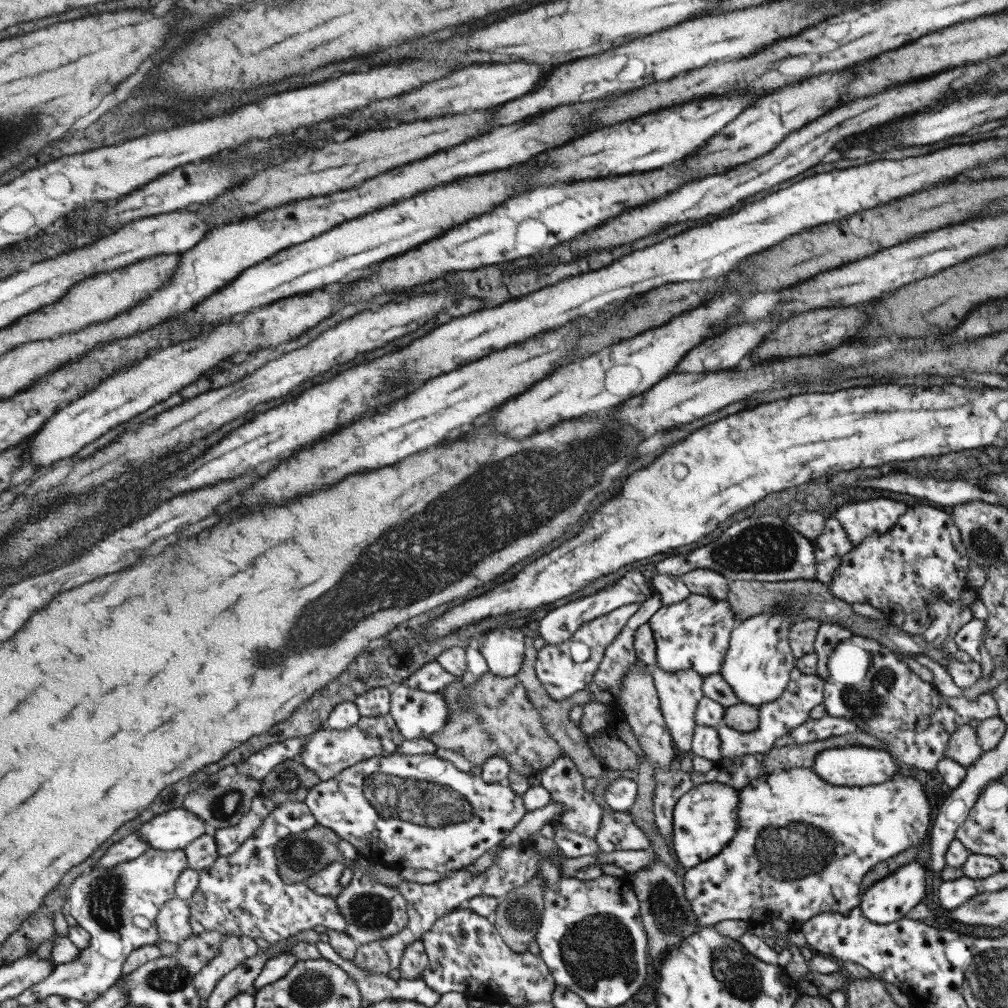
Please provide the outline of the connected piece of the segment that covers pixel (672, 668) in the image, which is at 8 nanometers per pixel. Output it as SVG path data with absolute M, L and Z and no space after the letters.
M691 593L687 598L670 604L661 605L653 615L647 620L647 624L652 632L655 643L655 666L667 672L677 672L682 670L692 670L699 673L699 676L707 676L717 673L721 666L724 652L728 647L728 640L731 629L738 624L737 618L729 608L725 600L715 600L700 594Z

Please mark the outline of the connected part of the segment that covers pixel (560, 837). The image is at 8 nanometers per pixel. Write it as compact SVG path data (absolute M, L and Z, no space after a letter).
M559 822L552 825L554 836L552 840L566 858L577 858L577 856L587 856L587 854L597 856L600 853L601 850L594 839L577 834Z

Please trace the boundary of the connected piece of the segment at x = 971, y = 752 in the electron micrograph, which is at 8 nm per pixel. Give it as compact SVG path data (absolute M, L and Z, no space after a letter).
M966 723L955 729L949 736L943 759L953 760L961 767L967 768L978 760L982 752L978 746L975 729Z

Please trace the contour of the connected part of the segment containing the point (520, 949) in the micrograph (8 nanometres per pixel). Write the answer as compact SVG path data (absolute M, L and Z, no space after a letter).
M535 876L498 898L494 927L513 952L524 953L529 941L534 939L544 905L543 889L544 879Z

